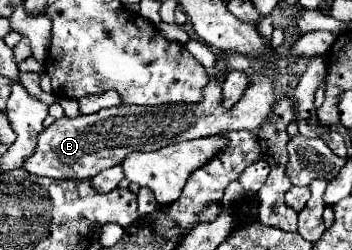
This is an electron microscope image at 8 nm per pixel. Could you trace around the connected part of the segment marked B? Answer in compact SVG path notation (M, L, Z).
M219 52L215 70L217 76L209 76L203 88L203 100L195 104L161 104L161 106L117 106L105 108L89 116L59 118L37 136L37 146L31 156L23 160L23 170L47 176L53 180L83 180L93 178L105 168L121 162L133 150L153 152L173 142L185 142L219 134L223 130L257 130L273 112L277 102L273 82L264 74L256 73L242 98L231 108L223 106L223 80L227 76L227 54Z

